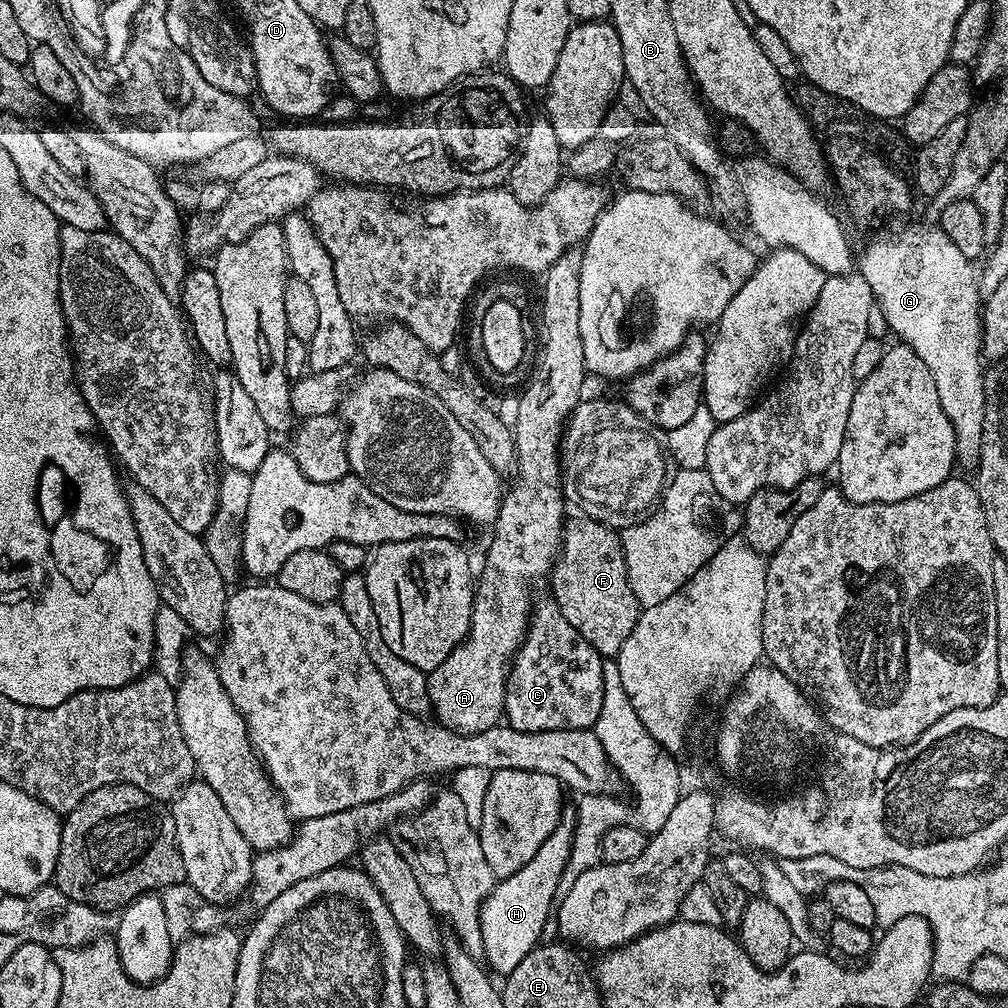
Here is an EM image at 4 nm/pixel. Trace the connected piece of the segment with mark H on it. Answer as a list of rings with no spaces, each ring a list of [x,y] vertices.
[[[561,815],[560,824],[554,834],[550,834],[550,838],[546,838],[546,842],[538,846],[534,858],[530,858],[530,862],[526,862],[526,866],[522,866],[518,874],[510,874],[493,883],[492,893],[488,895],[480,911],[480,925],[484,946],[483,959],[486,964],[488,960],[487,967],[497,977],[508,977],[514,966],[518,966],[518,962],[522,962],[522,958],[526,958],[526,954],[530,954],[530,950],[534,950],[537,944],[541,943],[543,936],[540,935],[553,919],[554,905],[558,900],[556,891],[562,888],[564,871],[572,862],[572,845],[575,842],[575,815]]]

